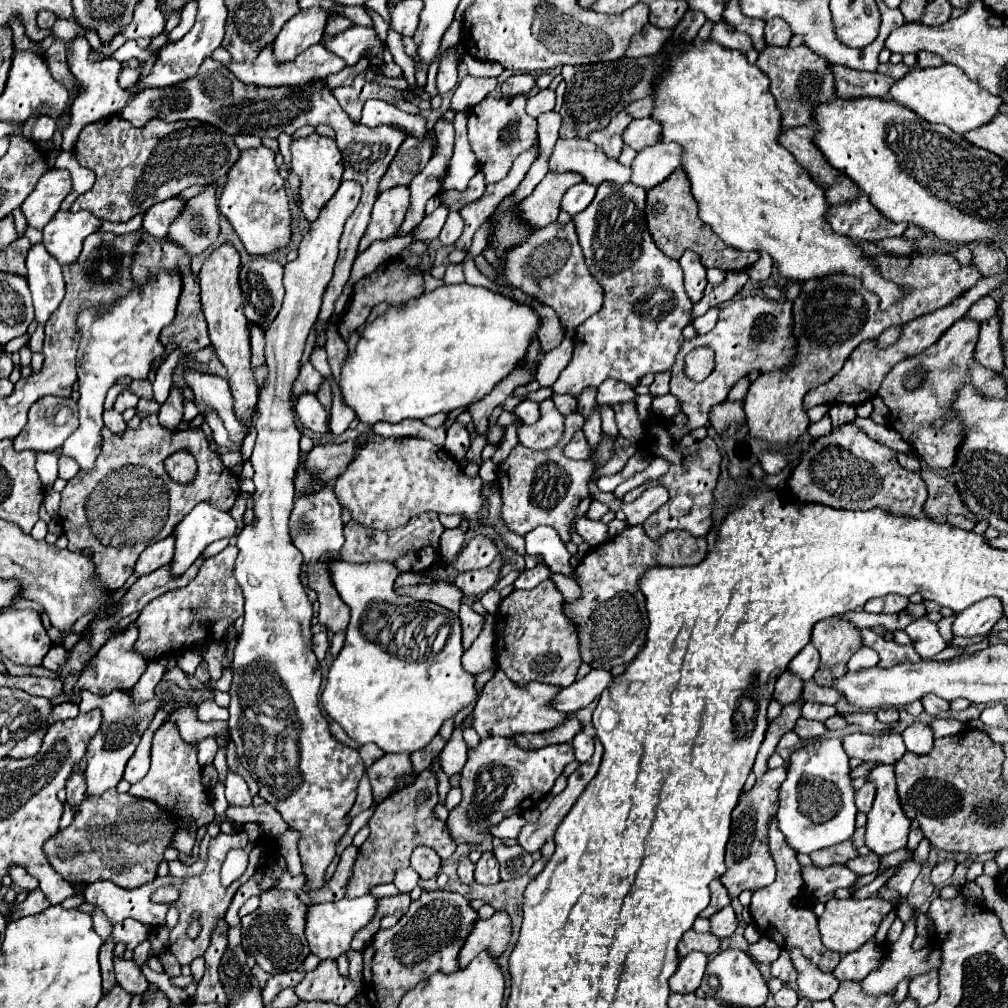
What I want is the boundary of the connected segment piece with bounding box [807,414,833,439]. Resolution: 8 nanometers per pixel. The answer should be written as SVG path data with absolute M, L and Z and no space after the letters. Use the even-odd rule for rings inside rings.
M827 414L822 420L811 423L808 427L807 434L813 439L825 436L831 432L833 428L830 416Z

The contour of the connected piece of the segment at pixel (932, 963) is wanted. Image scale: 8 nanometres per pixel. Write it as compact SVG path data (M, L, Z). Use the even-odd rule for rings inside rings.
M912 912L900 938L888 946L882 968L874 970L870 976L862 980L862 988L866 992L886 994L896 990L896 984L902 978L914 978L922 972L938 968L938 960L940 960L938 948L926 946L918 952L912 950L912 942L916 938L916 916L918 912Z

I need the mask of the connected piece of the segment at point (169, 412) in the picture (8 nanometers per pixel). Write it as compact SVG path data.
M172 388L166 404L162 404L162 408L160 408L160 414L158 414L160 424L164 428L176 430L176 426L182 420L182 410L184 410L184 396L182 396L182 392L178 388Z

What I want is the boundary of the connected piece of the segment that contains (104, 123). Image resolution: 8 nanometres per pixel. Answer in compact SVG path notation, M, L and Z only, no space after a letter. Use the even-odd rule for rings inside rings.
M114 114L82 128L74 156L80 166L96 174L96 182L88 192L78 196L70 210L90 210L108 222L128 222L132 216L180 194L188 186L206 186L220 180L238 160L240 150L230 136L198 120L172 124L150 120L144 128L134 128Z

